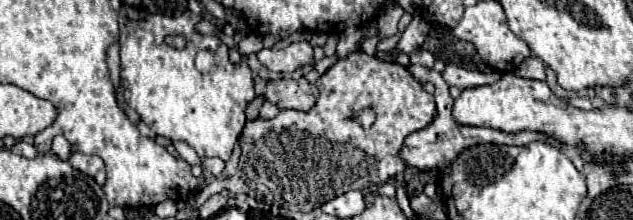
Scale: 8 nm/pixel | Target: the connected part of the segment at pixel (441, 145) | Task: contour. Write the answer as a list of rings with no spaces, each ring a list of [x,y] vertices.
[[[410,66],[408,68],[410,74],[416,78],[416,80],[428,80],[436,86],[436,92],[434,92],[434,98],[436,98],[436,118],[432,122],[432,126],[424,128],[424,130],[418,130],[416,134],[410,134],[406,140],[404,140],[404,148],[402,148],[402,158],[408,162],[408,166],[416,166],[418,170],[422,172],[444,172],[454,160],[456,156],[470,148],[470,146],[476,146],[476,144],[508,144],[508,146],[524,146],[524,144],[530,144],[530,142],[536,142],[536,140],[542,140],[542,142],[550,142],[554,144],[556,148],[564,148],[564,144],[556,138],[552,138],[550,134],[544,134],[544,132],[518,132],[518,134],[506,134],[506,132],[500,132],[500,130],[492,130],[492,128],[472,128],[472,126],[460,126],[456,124],[456,120],[452,118],[452,98],[450,98],[450,92],[448,92],[448,84],[442,80],[442,76],[436,72],[436,70],[428,70],[424,66]]]

